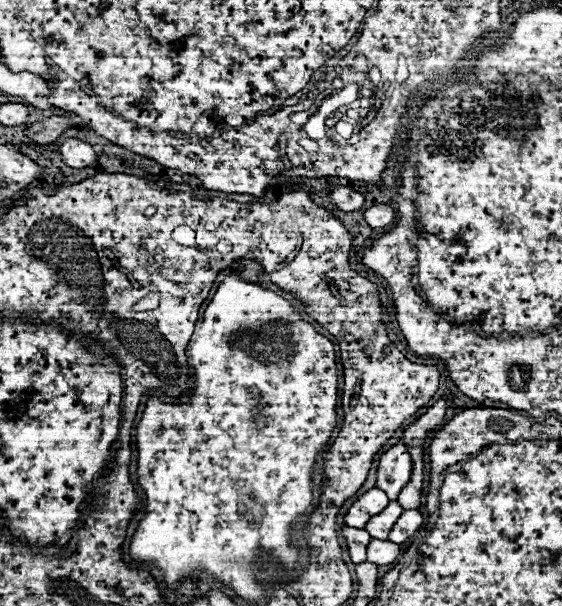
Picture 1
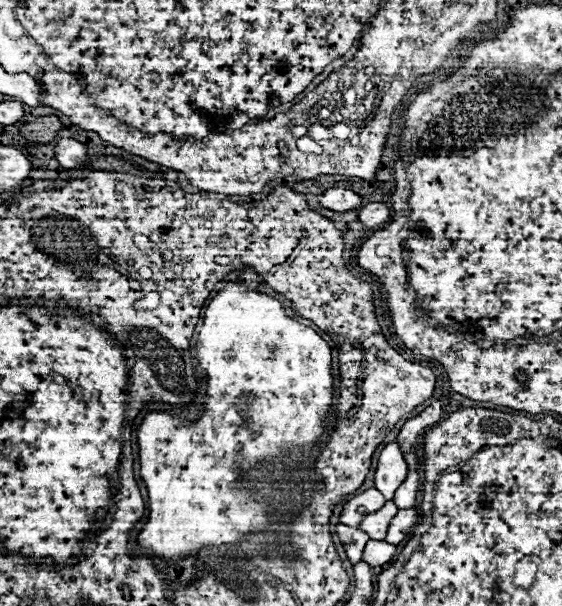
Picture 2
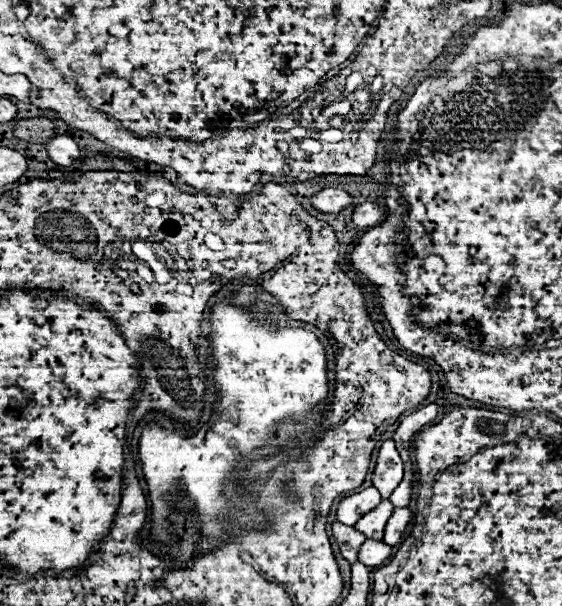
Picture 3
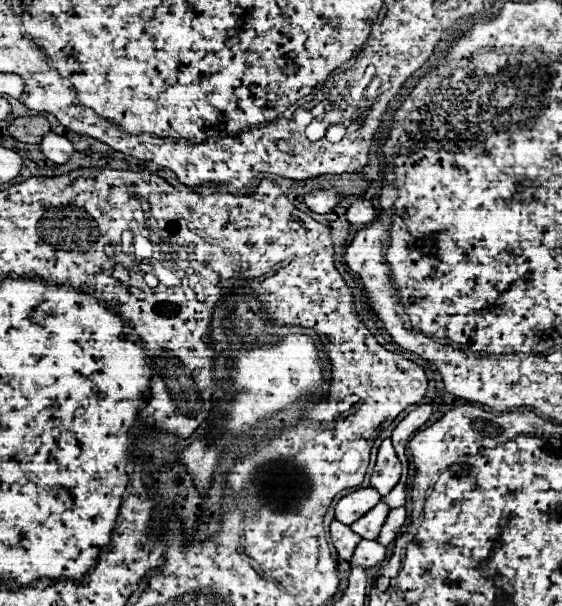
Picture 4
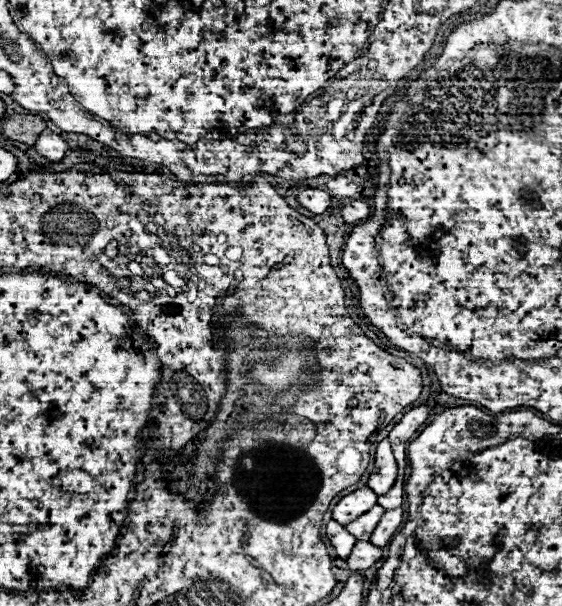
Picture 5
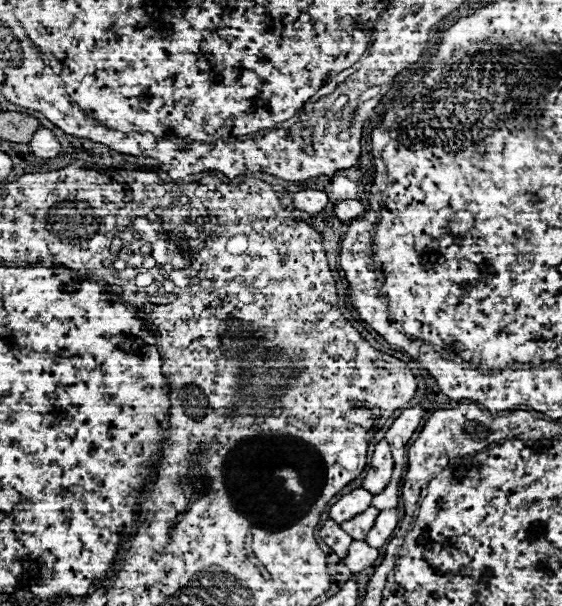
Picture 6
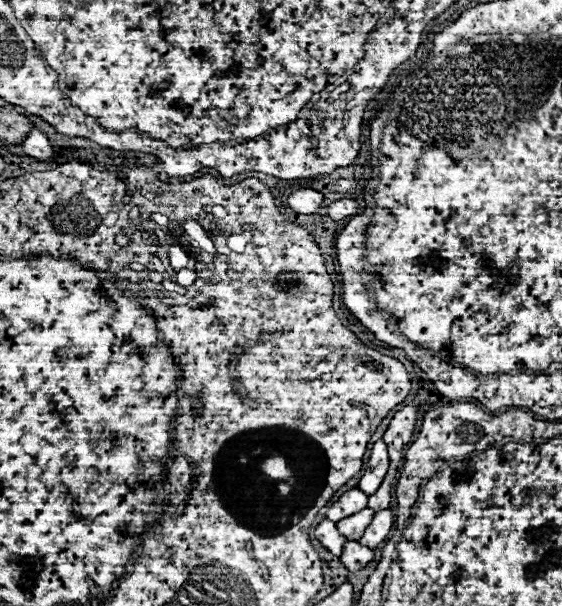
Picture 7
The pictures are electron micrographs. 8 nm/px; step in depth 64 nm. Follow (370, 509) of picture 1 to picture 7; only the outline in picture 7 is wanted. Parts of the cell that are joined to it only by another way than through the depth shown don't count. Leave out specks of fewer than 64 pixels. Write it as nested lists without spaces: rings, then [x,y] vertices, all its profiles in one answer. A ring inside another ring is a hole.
[[[354,488],[354,490],[348,490],[344,492],[330,508],[328,508],[328,514],[326,518],[332,520],[332,522],[340,522],[360,510],[364,510],[368,504],[368,494],[364,494],[362,490]]]

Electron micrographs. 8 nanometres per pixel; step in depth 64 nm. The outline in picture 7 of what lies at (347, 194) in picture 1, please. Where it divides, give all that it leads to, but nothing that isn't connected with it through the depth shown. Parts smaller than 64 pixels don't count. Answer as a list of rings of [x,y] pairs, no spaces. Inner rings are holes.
[[[300,188],[288,196],[288,206],[296,214],[316,214],[322,202],[324,202],[324,196],[312,188]]]

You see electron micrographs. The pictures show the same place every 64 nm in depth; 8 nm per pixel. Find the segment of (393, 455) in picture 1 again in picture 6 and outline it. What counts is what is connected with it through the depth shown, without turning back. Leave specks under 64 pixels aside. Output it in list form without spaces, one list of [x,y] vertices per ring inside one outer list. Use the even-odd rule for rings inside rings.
[[[380,440],[376,444],[372,464],[370,464],[370,470],[368,470],[368,476],[362,484],[362,488],[366,488],[372,494],[382,492],[392,478],[392,470],[394,470],[394,460],[390,454],[390,446],[386,440]]]

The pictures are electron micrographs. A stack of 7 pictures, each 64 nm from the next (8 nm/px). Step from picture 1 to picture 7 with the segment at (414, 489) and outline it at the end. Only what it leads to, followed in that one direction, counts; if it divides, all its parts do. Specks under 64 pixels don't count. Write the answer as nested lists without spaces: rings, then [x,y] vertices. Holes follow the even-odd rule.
[[[384,482],[378,488],[378,492],[368,498],[368,508],[374,508],[374,510],[390,508],[392,506],[392,486],[394,486],[394,482]]]

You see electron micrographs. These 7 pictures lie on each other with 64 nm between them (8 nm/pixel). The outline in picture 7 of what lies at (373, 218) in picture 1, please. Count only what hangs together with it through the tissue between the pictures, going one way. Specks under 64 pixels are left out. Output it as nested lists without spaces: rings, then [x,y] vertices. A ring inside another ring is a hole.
[[[348,198],[336,200],[336,202],[332,202],[332,204],[328,206],[328,214],[330,214],[334,220],[348,220],[348,218],[356,216],[358,212],[360,212],[360,208],[358,208],[356,200],[348,200]]]

